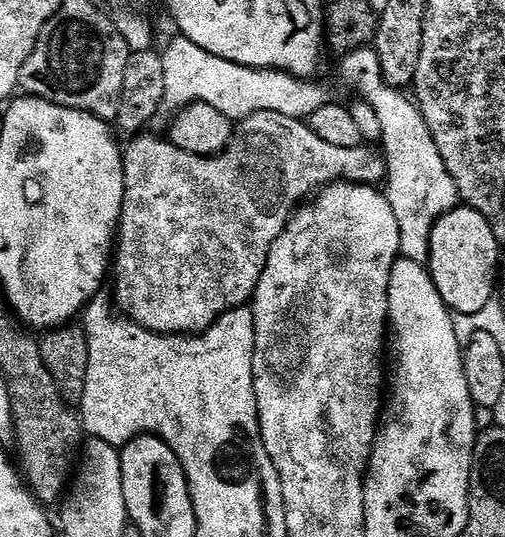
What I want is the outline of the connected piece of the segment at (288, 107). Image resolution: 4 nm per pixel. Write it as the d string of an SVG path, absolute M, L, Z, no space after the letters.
M178 36L164 50L164 88L169 105L185 108L194 102L212 104L231 116L249 116L256 112L280 112L284 116L305 119L320 108L331 105L332 98L322 86L313 86L310 80L295 77L292 73L278 69L258 69L241 66L220 56L212 56L204 48L192 44L192 40Z

